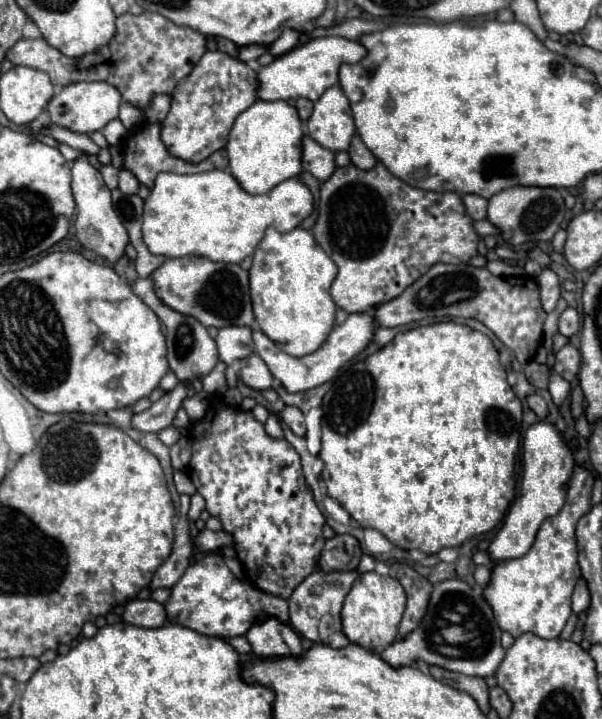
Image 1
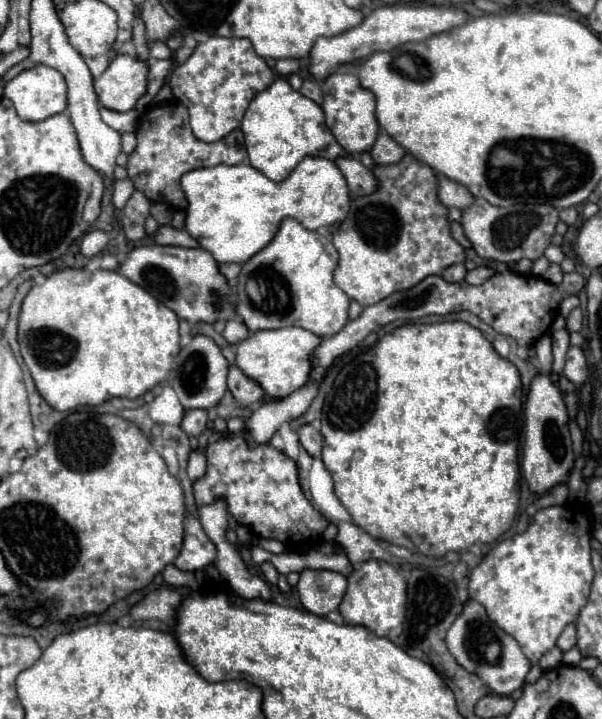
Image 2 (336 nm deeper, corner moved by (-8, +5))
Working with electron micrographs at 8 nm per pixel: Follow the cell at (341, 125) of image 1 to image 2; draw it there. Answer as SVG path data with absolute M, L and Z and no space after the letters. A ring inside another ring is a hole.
M336 71L322 83L324 93L324 115L326 115L326 127L332 131L336 141L346 153L364 153L374 145L374 139L378 135L378 121L374 115L374 95L360 87L358 77L352 71Z

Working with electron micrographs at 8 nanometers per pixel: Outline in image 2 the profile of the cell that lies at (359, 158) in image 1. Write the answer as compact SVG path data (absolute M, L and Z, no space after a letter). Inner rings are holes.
M380 133L370 149L370 155L374 159L374 163L378 165L390 165L390 163L398 163L398 159L402 159L404 149L386 133Z

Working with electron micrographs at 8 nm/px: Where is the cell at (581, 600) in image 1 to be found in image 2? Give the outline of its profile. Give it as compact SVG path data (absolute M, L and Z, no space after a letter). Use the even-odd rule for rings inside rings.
M568 623L566 629L562 631L560 639L558 639L558 647L560 647L562 651L568 651L568 649L574 647L574 645L576 645L576 625L574 625L574 623Z

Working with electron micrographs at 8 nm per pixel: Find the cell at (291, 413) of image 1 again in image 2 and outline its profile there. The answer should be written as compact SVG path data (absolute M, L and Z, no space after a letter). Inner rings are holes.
M302 425L298 429L298 437L300 437L300 445L312 455L312 457L318 457L320 451L322 451L322 433L318 431L318 427L314 425Z

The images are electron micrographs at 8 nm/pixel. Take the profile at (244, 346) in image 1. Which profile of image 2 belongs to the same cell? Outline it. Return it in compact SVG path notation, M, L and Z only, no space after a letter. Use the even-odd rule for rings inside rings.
M232 319L226 323L226 329L224 329L224 339L230 343L230 345L236 345L240 343L242 339L246 339L248 335L248 327L240 321L240 319Z

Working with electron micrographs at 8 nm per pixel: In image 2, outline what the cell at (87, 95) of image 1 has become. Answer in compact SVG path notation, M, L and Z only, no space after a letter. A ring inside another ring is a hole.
M116 55L108 69L94 79L94 89L102 107L130 111L146 93L148 65L128 55Z

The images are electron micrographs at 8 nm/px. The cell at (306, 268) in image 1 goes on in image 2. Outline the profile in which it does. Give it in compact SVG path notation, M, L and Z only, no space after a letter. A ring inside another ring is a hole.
M286 217L280 223L280 229L274 235L274 239L258 255L254 255L248 263L242 265L238 283L238 299L240 299L238 315L242 317L242 321L250 331L296 325L320 337L336 335L348 323L348 305L350 305L348 295L332 281L332 271L336 269L336 263L338 263L338 251L332 245L330 237L324 237L318 231L308 231L296 219ZM262 265L274 267L288 281L290 305L282 307L282 311L278 311L278 299L276 299L276 311L262 311L262 307L256 307L246 295L246 279L250 277L250 271Z

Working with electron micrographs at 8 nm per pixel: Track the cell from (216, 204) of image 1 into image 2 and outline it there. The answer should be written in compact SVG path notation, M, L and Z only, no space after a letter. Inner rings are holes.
M322 157L302 159L292 175L280 183L266 179L266 175L262 175L252 165L216 165L192 169L182 175L182 189L188 201L184 229L200 243L202 249L210 251L218 263L246 263L270 243L284 217L300 221L306 229L318 229L322 225L340 223L350 207L350 193L344 175L334 161Z

